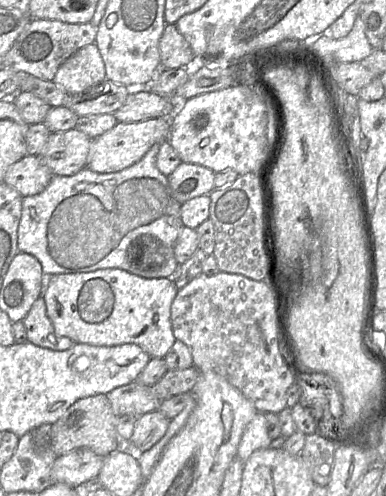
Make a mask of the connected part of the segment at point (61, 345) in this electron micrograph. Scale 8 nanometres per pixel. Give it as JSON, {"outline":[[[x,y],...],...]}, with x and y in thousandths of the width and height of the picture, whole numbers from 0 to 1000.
{"outline":[[[109,593],[85,611],[78,627],[60,643],[60,653],[70,669],[73,688],[91,696],[132,706],[166,708],[194,692],[181,681],[142,669],[122,635],[119,611]]]}

